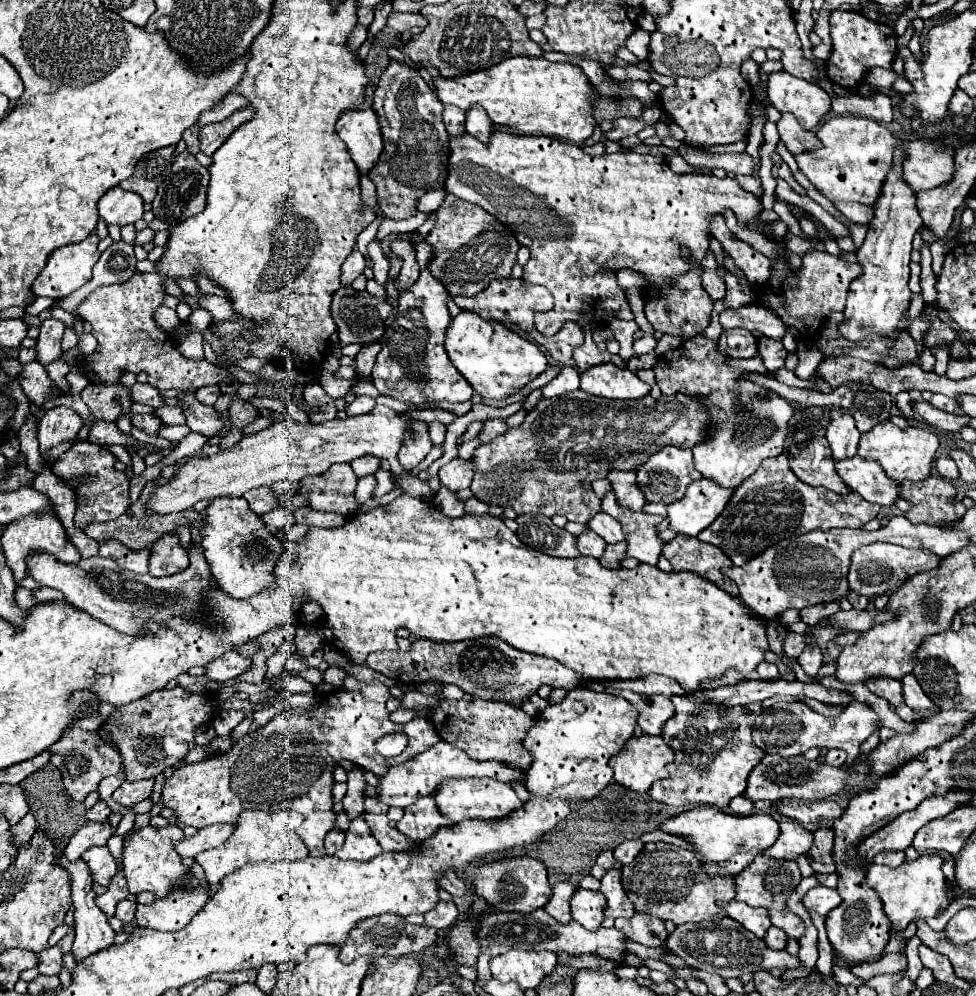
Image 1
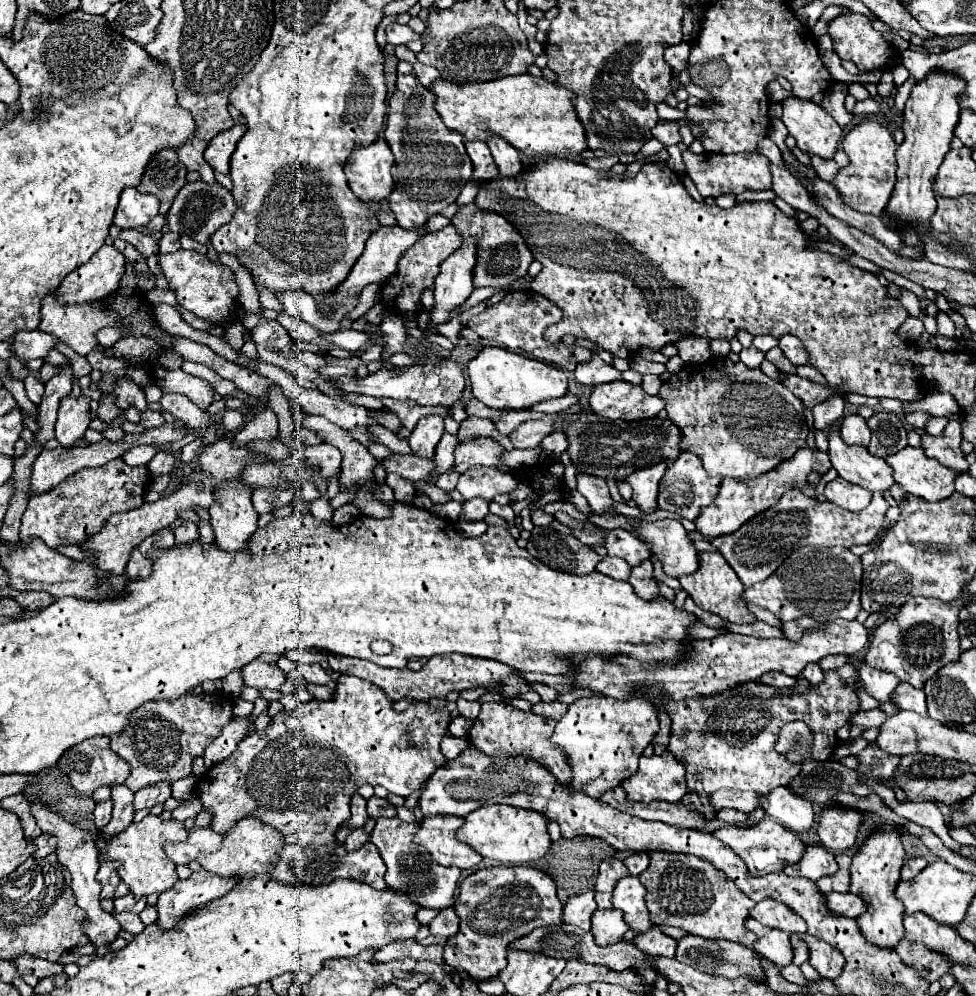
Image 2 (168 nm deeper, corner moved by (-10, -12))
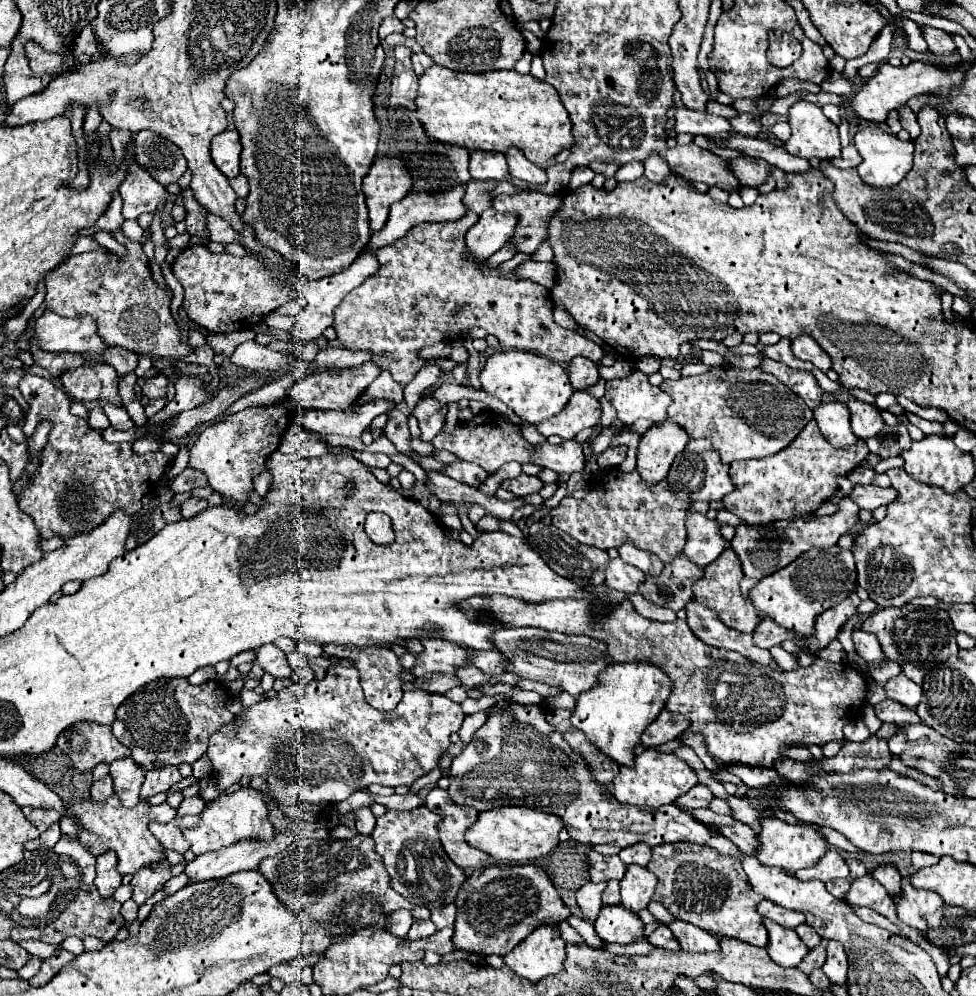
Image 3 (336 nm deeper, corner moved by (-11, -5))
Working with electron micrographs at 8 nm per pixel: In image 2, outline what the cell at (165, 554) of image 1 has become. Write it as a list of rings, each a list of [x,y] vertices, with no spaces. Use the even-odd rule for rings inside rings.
[[[183,522],[179,528],[175,528],[175,538],[177,538],[177,544],[187,544],[187,542],[193,542],[199,538],[199,528],[195,522]]]

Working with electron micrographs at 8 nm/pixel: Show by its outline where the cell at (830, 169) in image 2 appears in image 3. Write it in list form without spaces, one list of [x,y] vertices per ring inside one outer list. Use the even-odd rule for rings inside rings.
[[[850,143],[848,147],[842,149],[842,155],[836,157],[836,159],[830,159],[832,165],[840,167],[840,169],[848,169],[848,167],[856,167],[860,163],[860,155],[856,151],[856,147]]]

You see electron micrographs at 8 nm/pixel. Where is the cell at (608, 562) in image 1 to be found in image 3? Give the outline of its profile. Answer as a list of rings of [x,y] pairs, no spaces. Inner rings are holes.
[[[678,555],[672,563],[664,563],[664,571],[656,577],[646,577],[640,583],[640,593],[644,599],[652,601],[658,607],[668,607],[680,611],[692,599],[692,583],[700,579],[702,567]]]

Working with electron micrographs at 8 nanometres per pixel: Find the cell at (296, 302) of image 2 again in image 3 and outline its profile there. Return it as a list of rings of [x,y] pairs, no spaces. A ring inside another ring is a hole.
[[[192,245],[182,249],[170,269],[184,287],[182,307],[188,319],[212,333],[254,329],[270,311],[298,297],[292,285],[274,281],[270,271],[252,255],[234,257],[226,251],[210,253],[206,245]]]

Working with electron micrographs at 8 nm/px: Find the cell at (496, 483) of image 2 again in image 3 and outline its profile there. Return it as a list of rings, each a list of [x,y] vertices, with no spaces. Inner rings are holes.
[[[520,475],[516,479],[506,479],[500,483],[502,489],[512,491],[516,497],[526,497],[530,493],[536,493],[536,491],[540,491],[542,485],[544,483],[538,477],[530,477],[530,475]]]

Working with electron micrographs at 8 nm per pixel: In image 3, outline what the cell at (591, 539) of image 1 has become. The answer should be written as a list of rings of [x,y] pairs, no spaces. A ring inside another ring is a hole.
[[[620,557],[608,561],[606,585],[610,589],[622,591],[622,593],[636,593],[640,581],[644,581],[644,573],[640,569],[624,563]]]

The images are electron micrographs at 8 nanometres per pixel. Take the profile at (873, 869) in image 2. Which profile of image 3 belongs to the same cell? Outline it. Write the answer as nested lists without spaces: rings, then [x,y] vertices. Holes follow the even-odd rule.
[[[886,863],[886,865],[880,865],[874,871],[870,871],[870,875],[888,891],[888,895],[896,903],[896,899],[900,897],[900,883],[902,883],[902,875],[900,875],[898,867],[892,863]]]

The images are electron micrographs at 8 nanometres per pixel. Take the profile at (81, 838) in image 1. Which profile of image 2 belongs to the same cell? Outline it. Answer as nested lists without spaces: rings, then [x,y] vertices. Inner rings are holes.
[[[125,784],[111,786],[111,798],[113,798],[113,818],[107,824],[107,828],[101,830],[101,838],[95,842],[99,850],[107,846],[107,838],[119,834],[119,830],[125,830],[133,822],[133,792]]]

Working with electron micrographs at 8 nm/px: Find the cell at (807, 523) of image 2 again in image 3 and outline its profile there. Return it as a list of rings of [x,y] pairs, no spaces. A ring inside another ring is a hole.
[[[844,497],[838,505],[838,511],[832,515],[798,515],[796,519],[782,519],[782,521],[772,521],[768,525],[738,525],[736,527],[736,535],[730,543],[730,547],[736,551],[736,555],[740,557],[742,563],[742,571],[746,577],[750,579],[764,579],[766,575],[772,575],[774,571],[786,567],[788,563],[792,563],[800,553],[808,551],[810,547],[818,547],[818,549],[828,549],[834,543],[838,543],[838,539],[852,531],[856,527],[858,519],[858,505],[852,503],[852,499]]]

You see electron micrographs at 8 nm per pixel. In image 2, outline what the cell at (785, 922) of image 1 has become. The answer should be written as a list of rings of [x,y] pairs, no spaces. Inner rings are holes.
[[[801,934],[801,936],[805,938],[805,942],[809,946],[809,964],[823,978],[827,978],[827,980],[837,978],[841,974],[841,970],[843,970],[843,964],[845,964],[843,954],[835,946],[827,944],[827,942],[823,942],[823,940],[815,938],[815,936],[809,936],[809,934]]]

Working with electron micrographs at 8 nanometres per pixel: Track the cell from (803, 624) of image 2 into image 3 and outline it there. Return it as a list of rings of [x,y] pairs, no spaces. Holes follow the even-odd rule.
[[[766,617],[756,625],[756,631],[754,631],[754,643],[762,649],[770,649],[794,637],[796,637],[794,631],[784,631],[778,623],[772,623],[772,619],[766,619]]]

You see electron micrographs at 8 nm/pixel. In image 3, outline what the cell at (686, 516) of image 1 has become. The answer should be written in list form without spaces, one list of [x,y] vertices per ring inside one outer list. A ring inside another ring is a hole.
[[[808,421],[804,431],[788,445],[784,451],[768,459],[736,461],[730,465],[730,477],[734,481],[734,491],[722,499],[726,511],[742,517],[746,525],[770,523],[776,519],[794,519],[802,513],[812,513],[826,501],[836,485],[836,475],[852,471],[864,457],[868,447],[864,441],[858,441],[854,447],[834,449],[816,427],[816,421]]]

